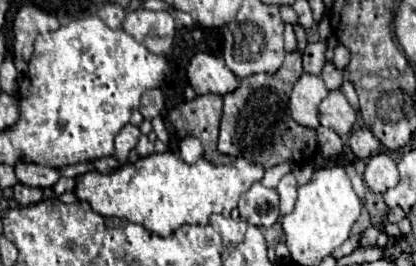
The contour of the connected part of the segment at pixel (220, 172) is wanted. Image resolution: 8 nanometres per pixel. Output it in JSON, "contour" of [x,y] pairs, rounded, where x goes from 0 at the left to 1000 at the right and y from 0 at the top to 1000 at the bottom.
{"contour":[[[392,571],[334,594],[329,609],[300,609],[262,654],[243,654],[228,632],[180,669],[180,737],[209,752],[243,812],[281,812],[310,835],[339,842],[377,887],[411,887],[440,842],[498,842],[502,812],[526,797],[550,812],[570,774],[570,752],[608,684],[632,669],[632,624],[603,617],[589,594],[570,594],[541,624],[512,624],[493,594],[464,624],[445,617],[425,579]]]}

